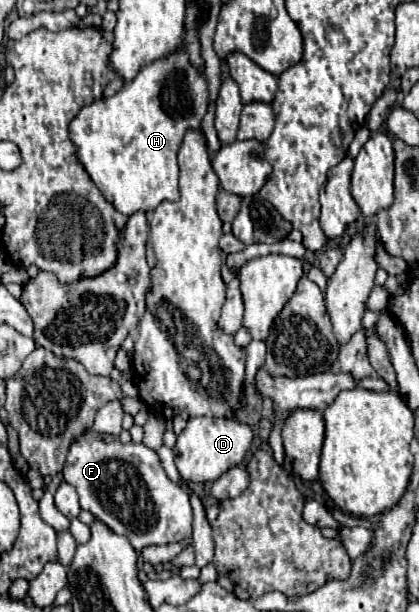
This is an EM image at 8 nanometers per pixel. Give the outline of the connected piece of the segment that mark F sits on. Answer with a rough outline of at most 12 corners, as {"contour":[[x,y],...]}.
{"contour":[[87,428],[63,476],[137,552],[191,538],[189,494],[143,442]]}

